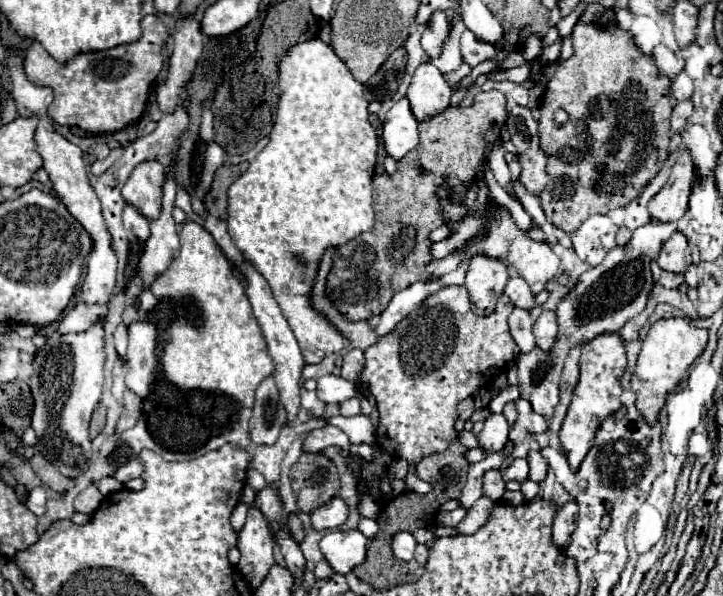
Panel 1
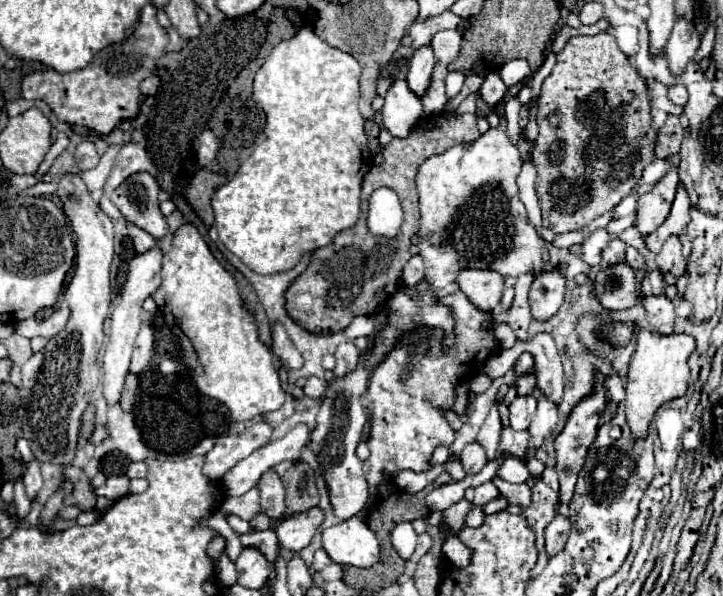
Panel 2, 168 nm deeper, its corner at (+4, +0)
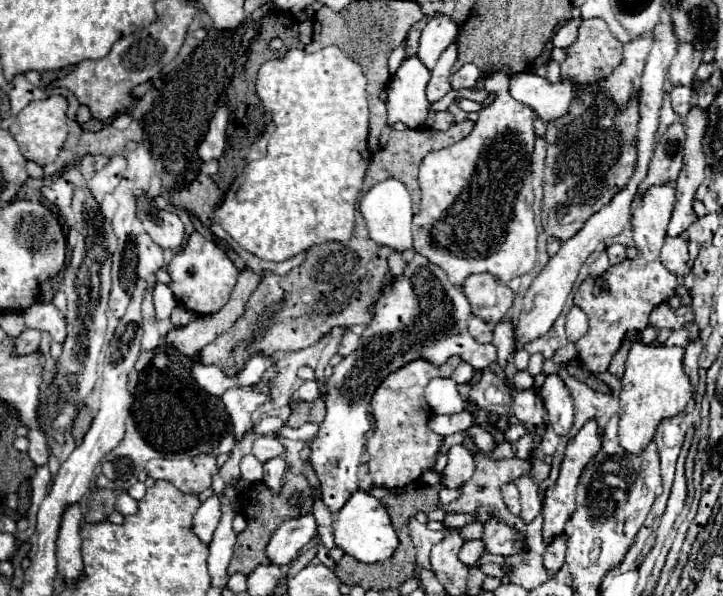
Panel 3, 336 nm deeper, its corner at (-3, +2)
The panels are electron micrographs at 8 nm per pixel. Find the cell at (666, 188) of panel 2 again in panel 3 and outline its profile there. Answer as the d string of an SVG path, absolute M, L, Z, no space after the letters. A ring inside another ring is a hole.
M672 183L646 189L632 203L632 233L634 233L634 245L640 255L632 261L624 259L622 263L608 267L604 271L604 275L598 279L588 277L586 281L580 283L580 287L574 295L574 305L584 309L584 313L588 315L590 327L588 327L586 335L576 343L576 351L580 357L580 363L586 371L604 373L608 369L608 363L612 361L614 353L622 345L624 335L630 329L638 329L638 331L646 329L650 311L676 293L676 285L678 285L676 275L672 275L660 263L660 247L664 245L664 239L666 239L672 207L674 207L674 185ZM600 279L604 281L604 285L600 287L600 293L596 295L594 287L598 285Z

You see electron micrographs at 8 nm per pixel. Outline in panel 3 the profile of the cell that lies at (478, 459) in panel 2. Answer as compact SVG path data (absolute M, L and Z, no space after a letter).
M452 445L446 453L448 465L442 471L442 483L448 489L458 489L464 485L474 473L474 457L462 445Z

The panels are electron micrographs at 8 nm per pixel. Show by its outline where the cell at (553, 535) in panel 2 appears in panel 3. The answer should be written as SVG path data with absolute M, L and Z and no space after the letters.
M564 537L554 539L554 541L546 547L546 551L544 551L544 555L542 555L542 561L544 561L544 569L546 569L550 575L556 573L556 571L562 567L562 563L564 563L564 551L566 551L566 539L564 539Z

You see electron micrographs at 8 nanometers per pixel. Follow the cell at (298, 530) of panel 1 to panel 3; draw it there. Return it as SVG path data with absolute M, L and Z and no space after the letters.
M274 457L272 461L266 461L264 463L264 483L274 491L278 493L282 489L282 475L286 471L286 461L282 457Z

